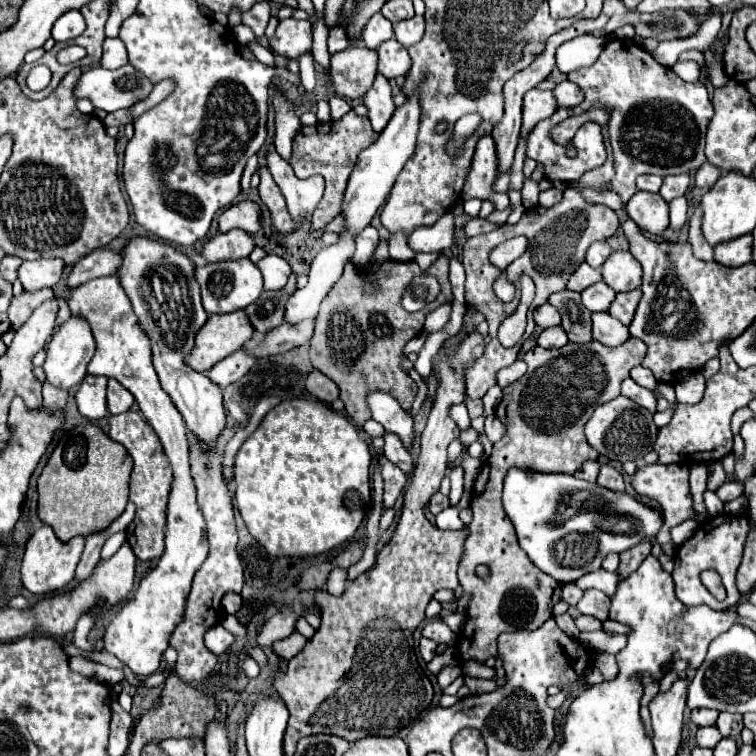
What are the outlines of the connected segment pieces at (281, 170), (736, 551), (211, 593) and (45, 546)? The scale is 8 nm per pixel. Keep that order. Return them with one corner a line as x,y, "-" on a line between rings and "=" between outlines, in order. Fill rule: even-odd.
269,145
269,149
267,149
267,167
269,167
275,183
281,187
281,191
285,195
291,217
307,227
317,203
321,201
324,194
323,177
314,175
305,181
297,179
291,165
275,151
275,145
=
717,515
705,523
701,523
695,531
695,535
685,541
679,549
677,549
677,557
675,557
675,569
673,569
673,581
675,581
675,595
681,603
689,605
709,605
711,609
717,611
725,611
725,609
733,609
739,599
741,593
737,591
735,585
735,575
737,575
737,567
741,565
743,559
743,543
745,543
745,535
749,531
749,523
743,517
737,515
-
705,569
715,569
719,571
723,585
727,589
727,597
725,601
717,601
701,583
699,573
=
219,437
219,447
205,455
201,453
201,449
197,447
197,441
193,439
191,443
191,475
197,487
197,501
199,507
203,511
203,517
207,521
207,535
209,535
209,555
205,559
205,563
201,565
193,578
193,587
187,599
187,611
185,611
185,619
183,623
173,631
171,637
171,647
177,649
179,657
177,657
177,665
175,671
183,681
203,681
205,677
209,677
211,669
217,665
219,657
213,655
205,643
203,643
203,635
207,629
211,629
213,625
217,625
223,617
223,609
221,609
221,597
225,591
235,591
239,593
244,583
244,571
237,555
237,531
235,531
235,519
233,519
233,503
231,503
231,495
229,489
225,485
223,473
221,473
221,459
223,459
223,445
225,445
225,437
=
41,525
39,529
35,529
27,541
27,549
21,563
21,581
25,589
35,595
47,595
47,593
63,589
69,581
73,581
83,545
85,545
83,537
77,537
69,543
61,543
49,525

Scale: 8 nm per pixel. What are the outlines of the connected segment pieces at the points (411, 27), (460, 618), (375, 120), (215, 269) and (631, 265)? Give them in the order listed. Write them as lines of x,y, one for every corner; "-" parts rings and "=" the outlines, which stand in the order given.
415,15
413,19
405,19
401,23
395,23
395,39
403,45
403,47
411,47
417,41
421,41
423,31
425,31
425,21
423,17
=
447,613
447,615
443,615
443,621
445,621
455,633
459,633
459,631
463,629
463,625
465,625
465,615
461,615
461,613
=
383,75
375,77
375,83
365,93
363,103
369,109
369,119
371,119
373,129
377,133
381,133
385,129
385,123
389,123
389,119
391,119
391,115
395,111
393,95
391,95
391,85
389,85
387,77
383,77
=
237,259
237,261
223,261
223,263
209,263
203,267
197,267
197,281
201,285
203,295
203,307
209,315
215,313
233,313
239,309
245,309
251,305
263,291
263,277
255,263
249,259
=
615,251
603,263
601,273
603,273
603,281
617,293
625,293
641,287
641,279
643,279
641,265
637,263
637,259
633,259
629,251

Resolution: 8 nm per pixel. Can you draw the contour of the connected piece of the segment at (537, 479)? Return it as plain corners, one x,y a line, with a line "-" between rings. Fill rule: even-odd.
511,467
505,475
503,507
505,515
509,515
509,521
515,527
521,549
541,571
557,579
557,583
561,585
573,583
581,575
597,571
607,553
621,553
637,545
641,539
655,537
663,525
663,517
655,509
645,507
627,493
615,493
605,487
599,487
597,483
581,481
573,475
539,473
521,467

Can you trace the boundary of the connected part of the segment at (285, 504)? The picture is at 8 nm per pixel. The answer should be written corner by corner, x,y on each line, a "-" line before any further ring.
293,399
293,401
283,401
279,403
275,409
271,409
261,425
257,427
255,433
251,433
247,437
247,441
241,445
237,457
235,457
235,501
237,507
241,511
241,517
249,529
249,533
267,549
269,555
299,555
299,557
309,557
309,555
321,555
331,551
333,547
343,545
345,541
349,541
355,531
359,529
361,521
367,517
369,509
371,509
371,487
369,487
369,465
371,465
371,453
369,453
369,445
359,437
357,429
347,421
347,417
343,417
341,413
333,411
329,405
315,401
315,399

